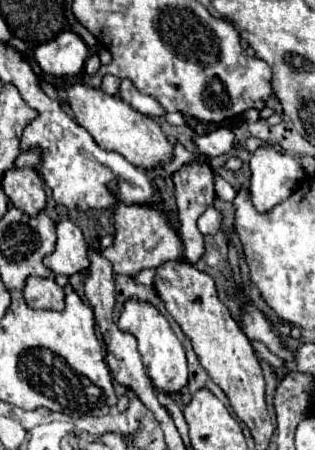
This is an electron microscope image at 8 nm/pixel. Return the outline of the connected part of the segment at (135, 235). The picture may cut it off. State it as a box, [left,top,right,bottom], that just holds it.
[101,204,183,276]

